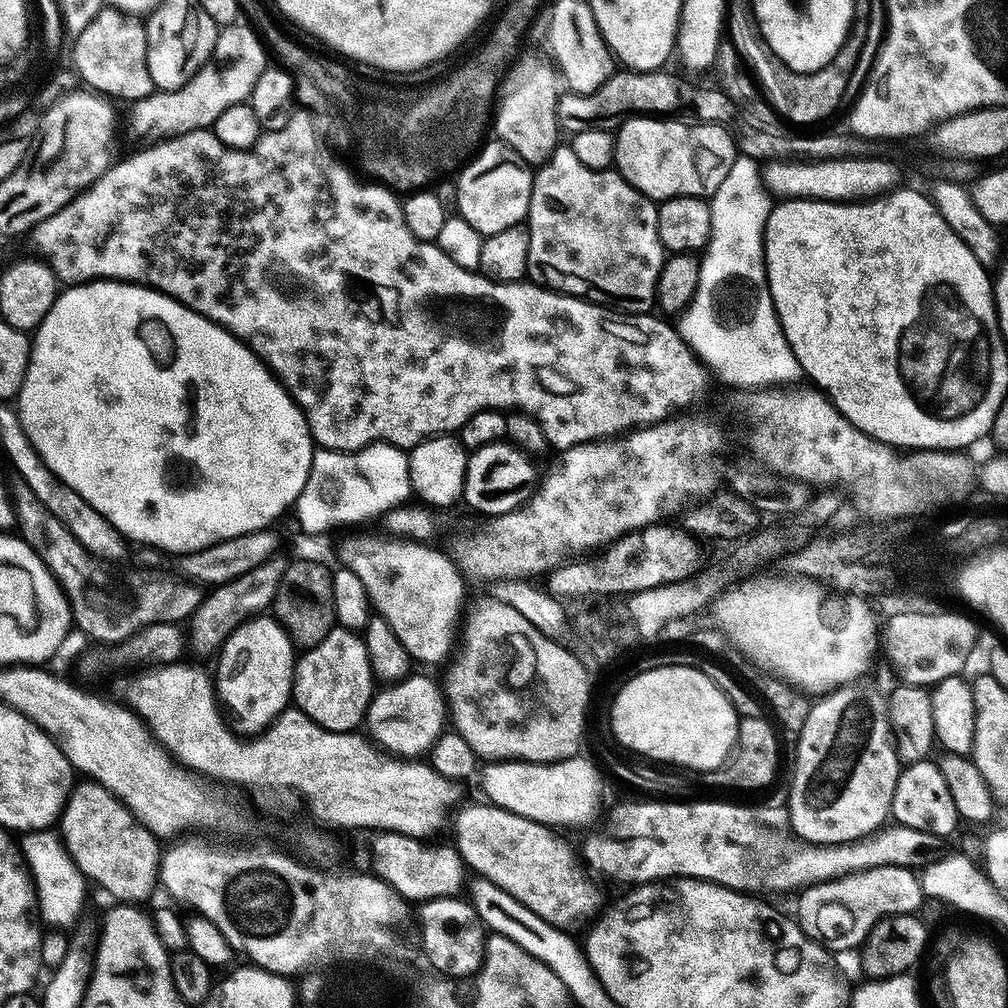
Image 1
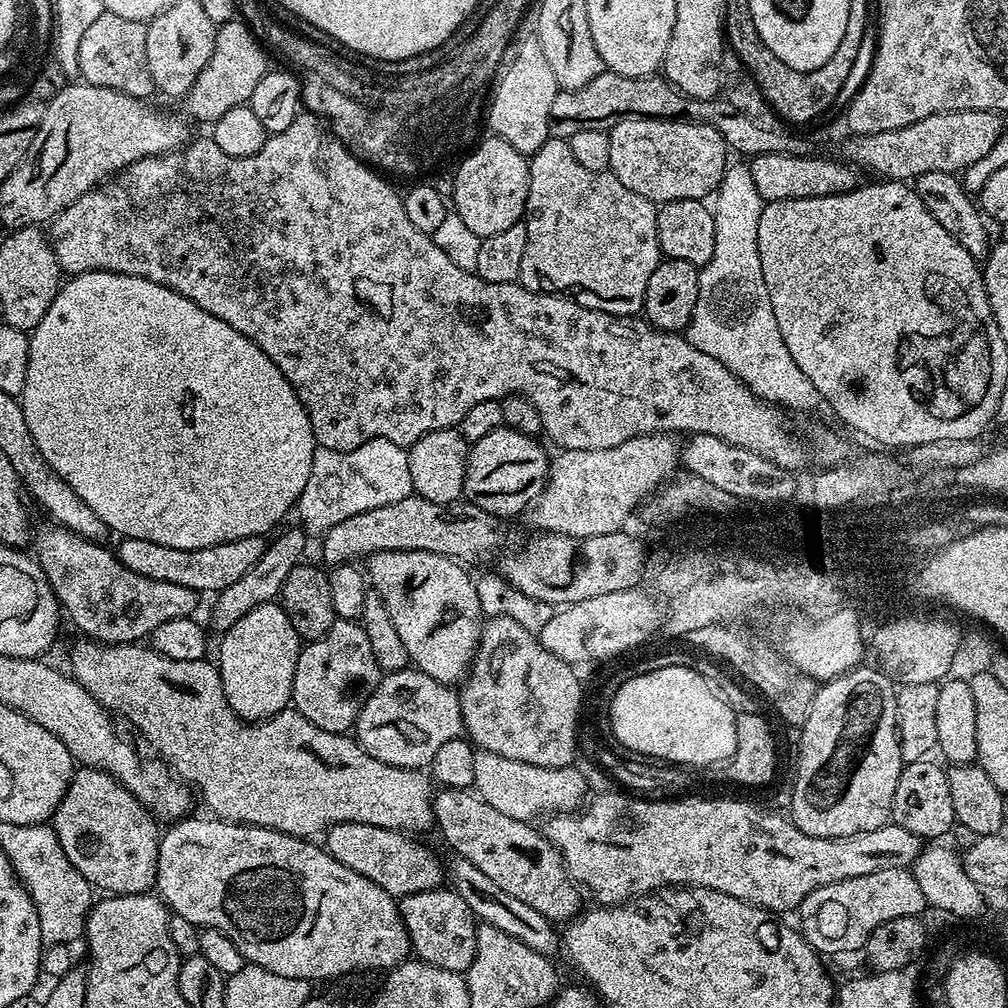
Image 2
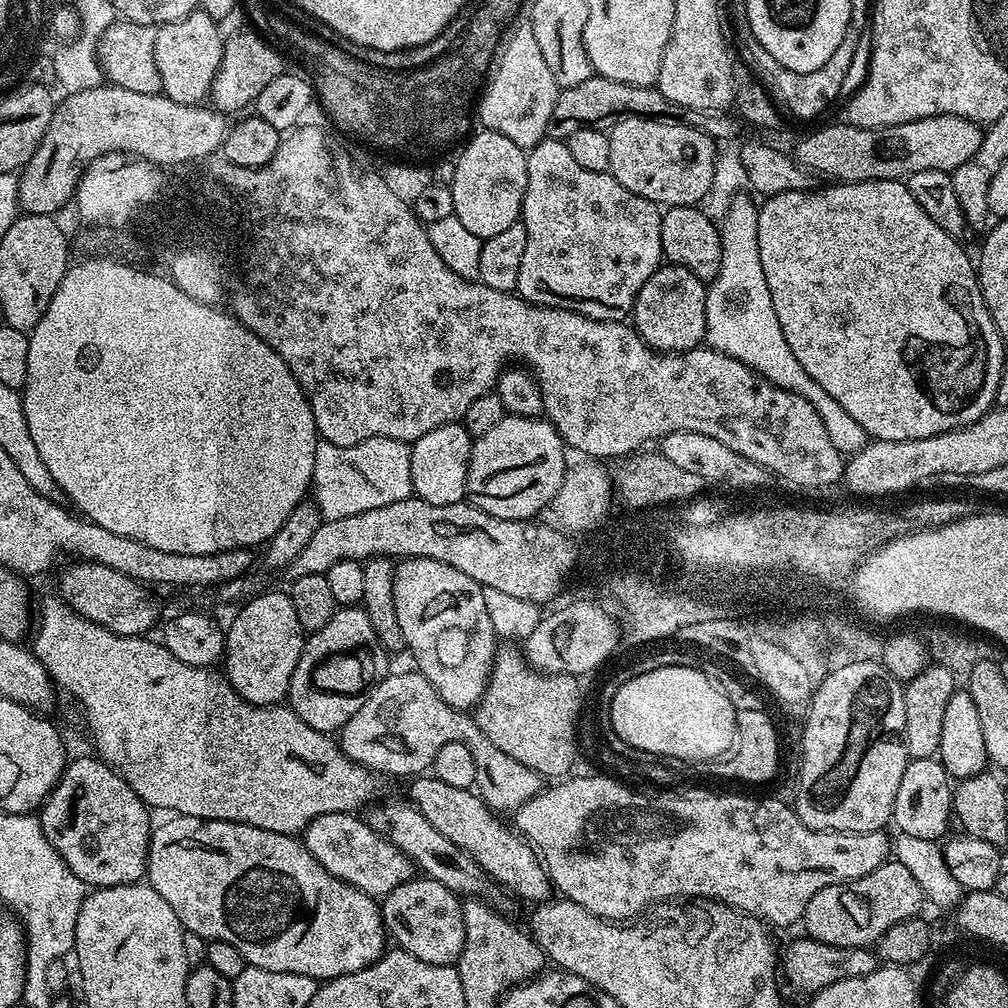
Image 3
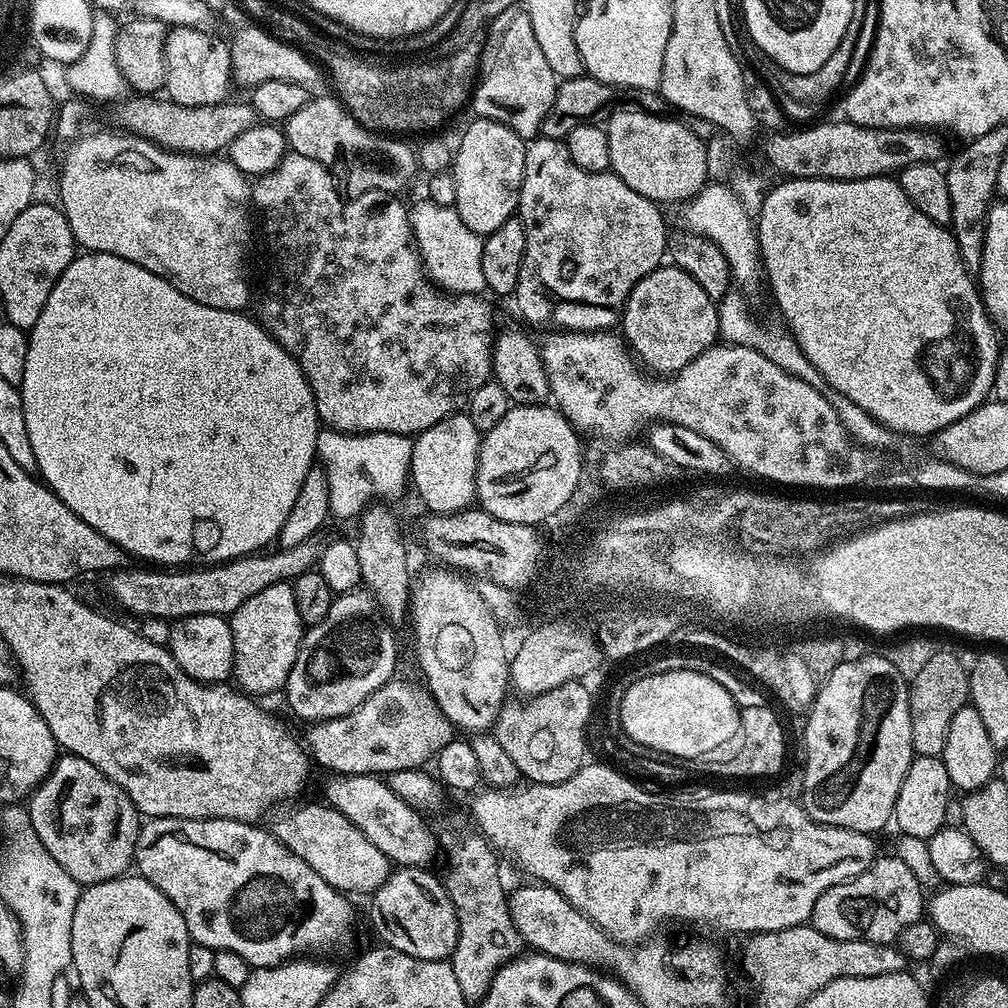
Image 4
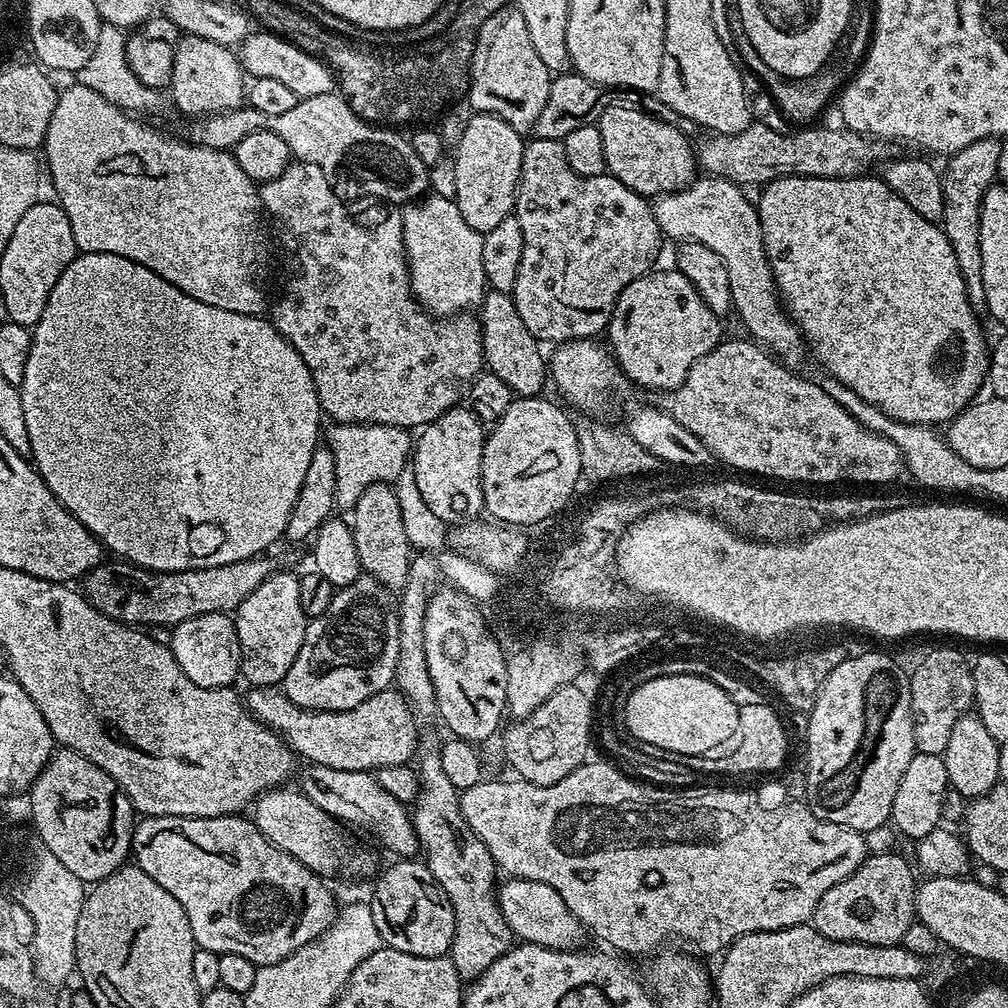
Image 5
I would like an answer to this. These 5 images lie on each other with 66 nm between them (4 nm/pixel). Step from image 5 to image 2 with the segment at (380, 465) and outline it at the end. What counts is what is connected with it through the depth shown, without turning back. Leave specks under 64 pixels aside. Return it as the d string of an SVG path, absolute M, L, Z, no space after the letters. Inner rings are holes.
M371 440L349 452L317 447L316 452L312 455L310 478L306 478L306 486L298 501L301 520L299 523L309 533L323 534L329 532L334 526L338 526L338 522L342 522L346 518L354 518L354 514L362 514L366 510L374 510L378 506L386 506L390 502L398 502L410 495L413 495L413 491L408 454L405 449L399 448L394 442Z

